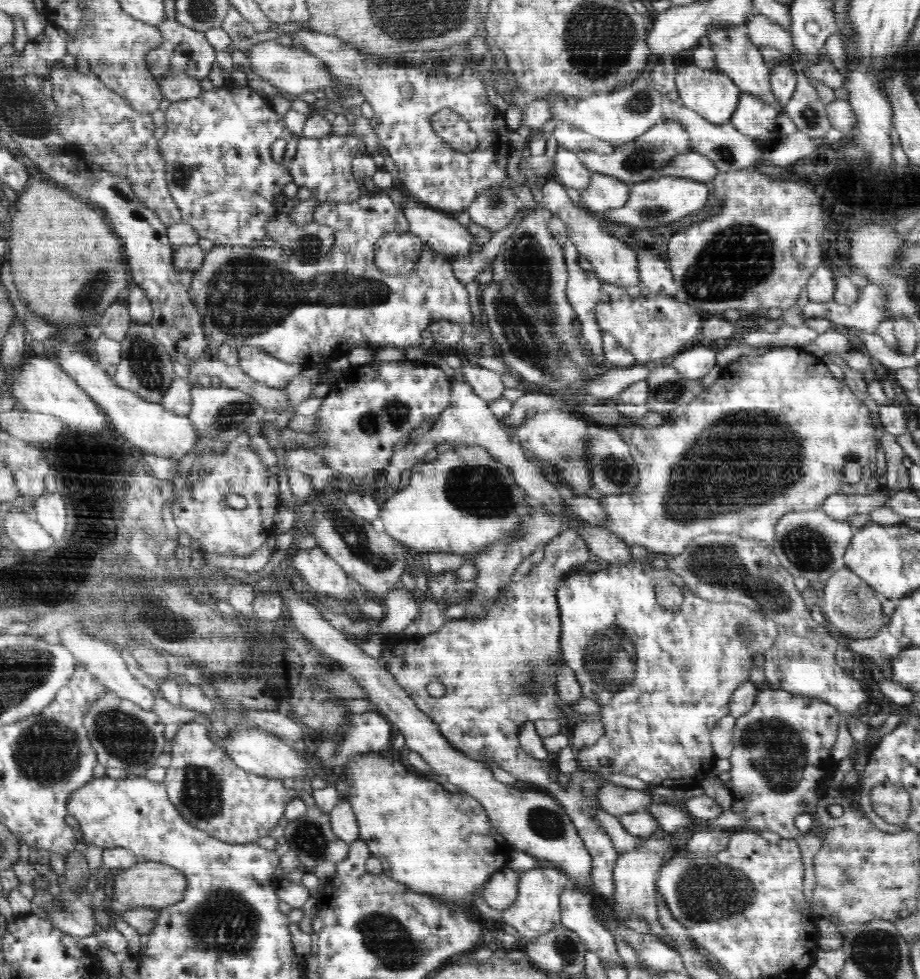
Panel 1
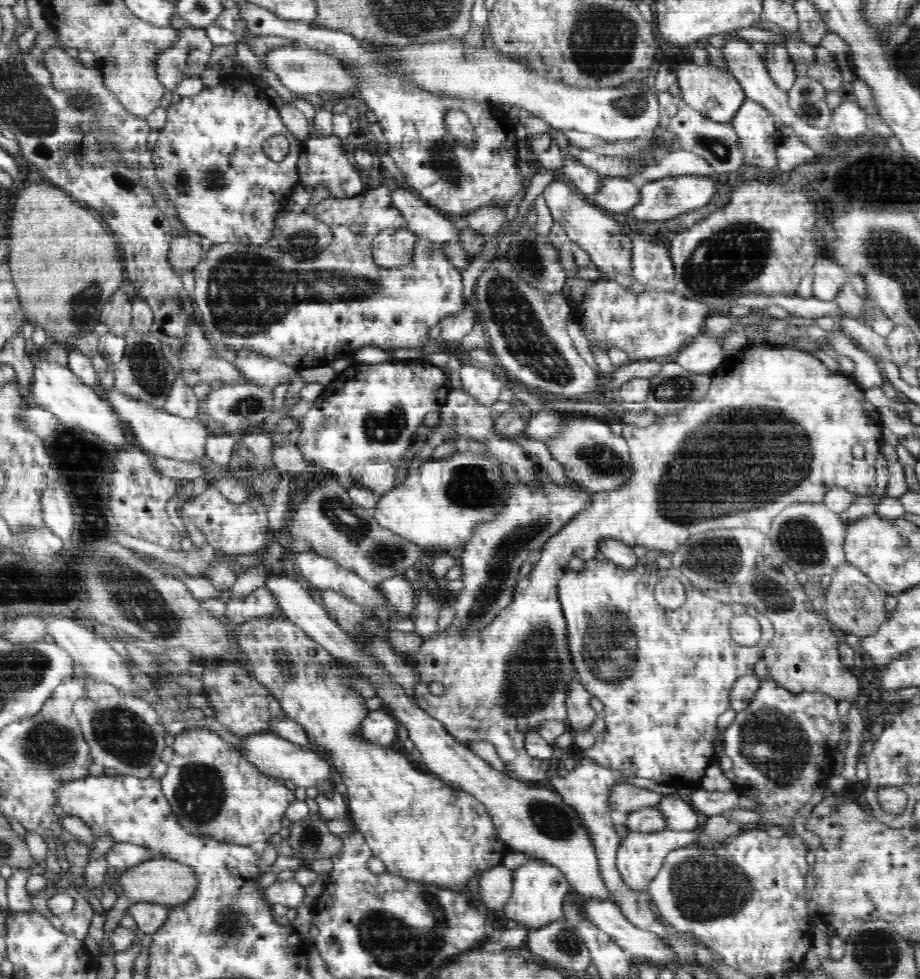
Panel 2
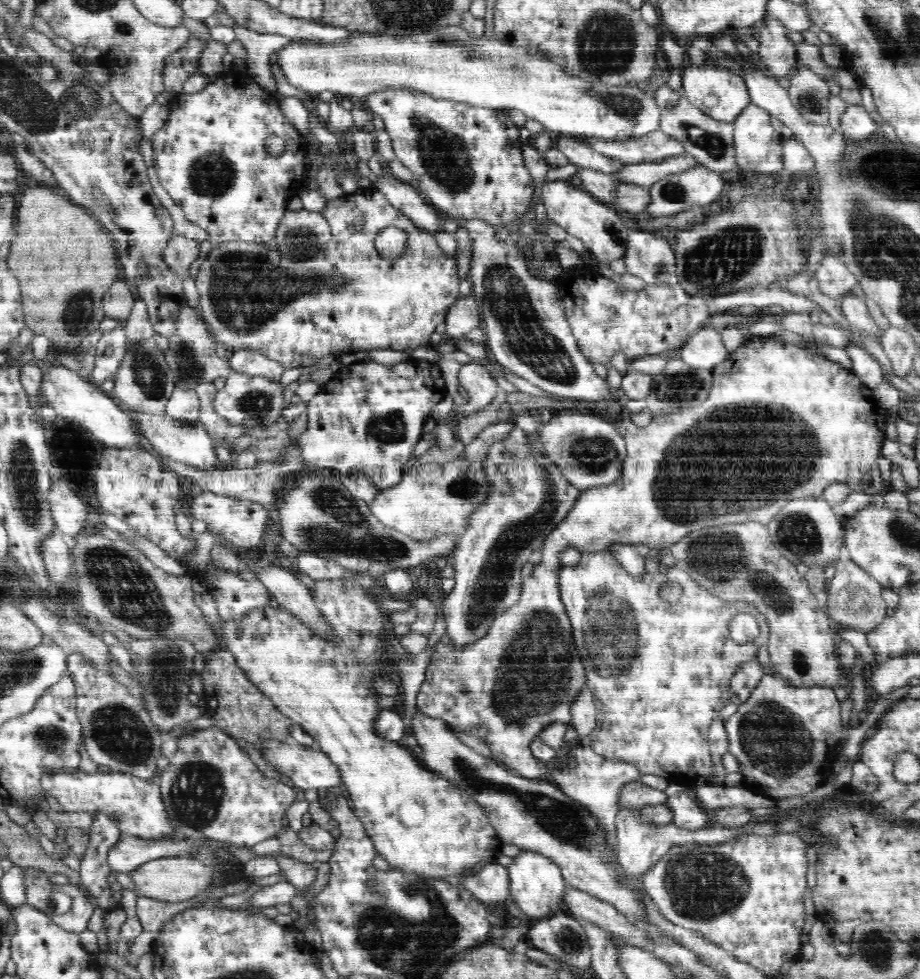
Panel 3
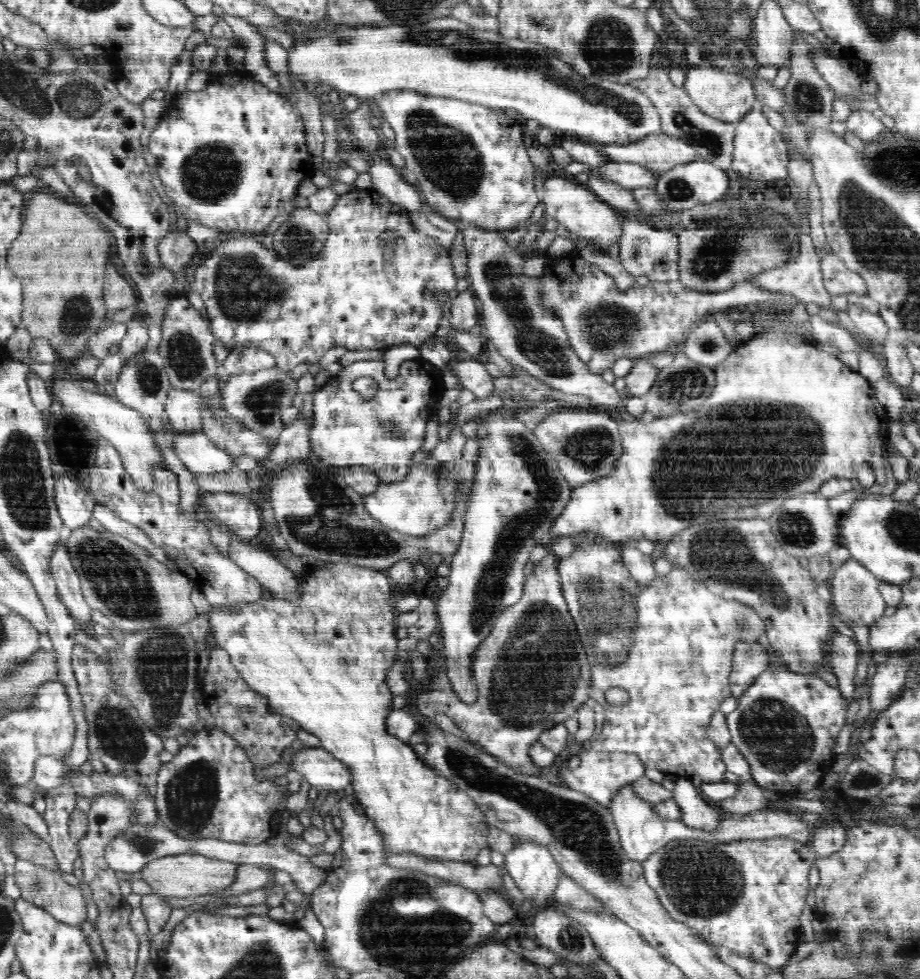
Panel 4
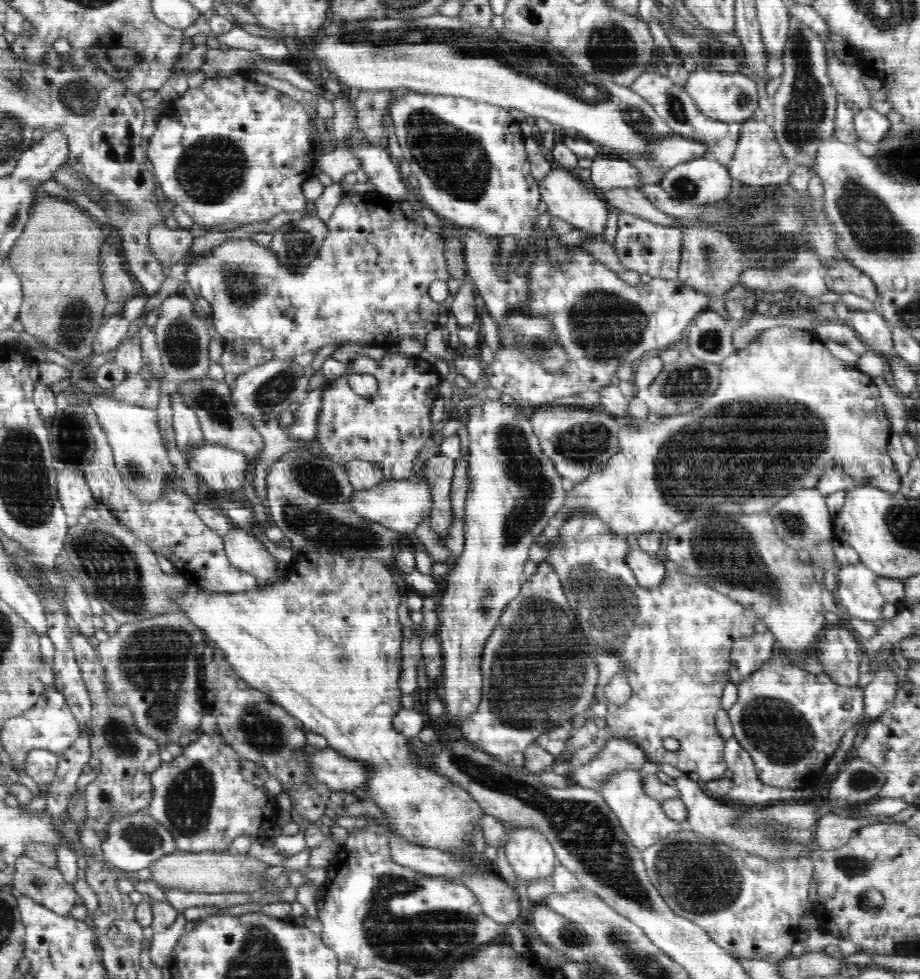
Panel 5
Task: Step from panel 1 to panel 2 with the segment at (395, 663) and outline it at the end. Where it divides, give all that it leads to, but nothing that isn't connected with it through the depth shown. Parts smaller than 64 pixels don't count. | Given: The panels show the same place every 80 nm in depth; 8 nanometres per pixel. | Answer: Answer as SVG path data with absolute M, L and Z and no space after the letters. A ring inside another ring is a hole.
M747 344L736 354L725 358L721 364L713 370L711 376L711 385L706 396L698 402L698 408L686 406L678 413L668 413L659 416L651 426L646 428L637 428L630 424L622 426L622 436L628 443L630 453L630 480L618 488L618 490L606 490L606 492L592 492L590 495L590 506L584 508L578 516L570 519L566 526L562 526L552 538L541 548L542 558L533 566L533 569L527 577L519 578L512 597L512 602L505 606L496 618L488 625L478 630L477 633L464 633L462 629L450 625L445 630L438 631L429 638L425 638L422 646L416 652L408 655L412 664L417 662L417 671L419 680L415 684L414 699L416 704L425 710L432 718L442 722L445 731L453 736L462 745L468 746L468 742L491 742L496 748L497 756L504 762L506 770L518 781L536 781L542 782L547 779L549 760L534 759L528 755L525 748L525 736L532 730L537 730L537 726L542 721L559 720L564 721L567 718L566 693L572 679L576 679L577 672L573 667L571 654L567 641L567 626L557 593L559 580L564 572L568 570L568 563L572 558L579 558L582 561L594 558L599 552L599 544L603 538L610 538L624 541L627 545L634 547L636 544L646 546L649 550L663 551L668 554L676 553L694 534L706 532L706 530L718 530L720 528L757 528L762 534L769 536L771 522L786 510L786 506L796 504L796 502L811 502L818 504L823 502L824 496L828 490L834 487L845 488L850 492L862 496L870 496L874 493L877 485L875 477L876 456L883 446L882 422L875 409L870 408L865 393L858 386L854 385L855 379L848 377L847 374L830 371L822 361L814 356L802 351L801 349L790 348L789 345L764 344L754 345ZM431 681L441 681L445 686L445 693L435 696L430 693L428 684Z

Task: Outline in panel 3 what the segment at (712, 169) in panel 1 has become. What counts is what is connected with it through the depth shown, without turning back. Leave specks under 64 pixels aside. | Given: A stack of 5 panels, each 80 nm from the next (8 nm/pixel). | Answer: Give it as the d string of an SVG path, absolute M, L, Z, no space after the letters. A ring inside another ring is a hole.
M684 153L675 157L665 158L655 163L626 164L620 172L615 173L617 181L637 184L648 188L655 182L670 176L684 172L688 168L698 166L699 162L691 154Z

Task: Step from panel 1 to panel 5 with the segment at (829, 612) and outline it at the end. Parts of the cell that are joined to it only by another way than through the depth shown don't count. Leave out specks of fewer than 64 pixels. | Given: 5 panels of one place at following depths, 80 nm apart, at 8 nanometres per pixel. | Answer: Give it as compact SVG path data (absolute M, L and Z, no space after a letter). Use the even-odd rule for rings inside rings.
M864 563L839 566L836 574L836 603L842 604L847 614L860 620L882 619L882 608L886 601L877 585L879 575Z

